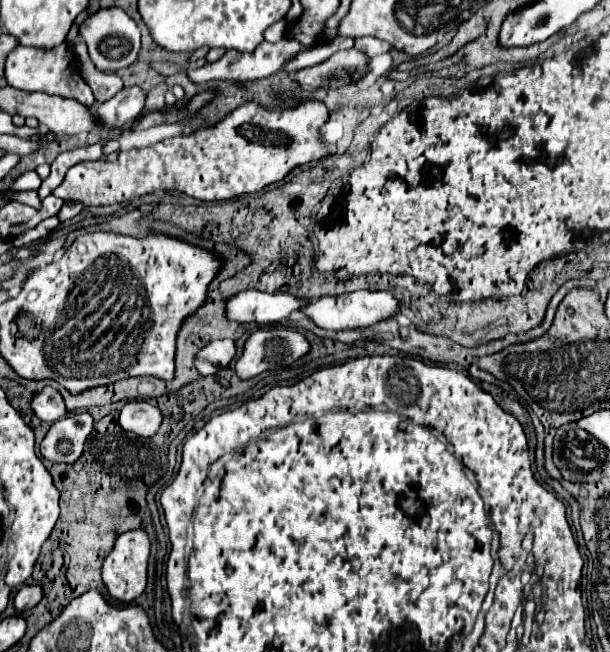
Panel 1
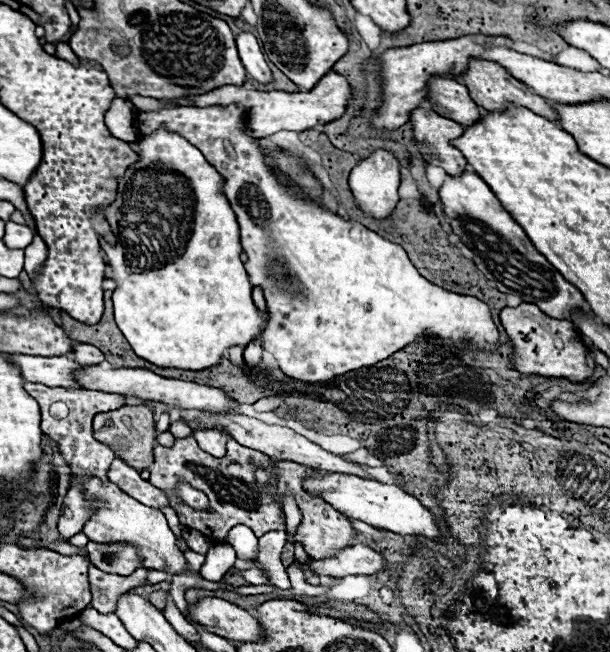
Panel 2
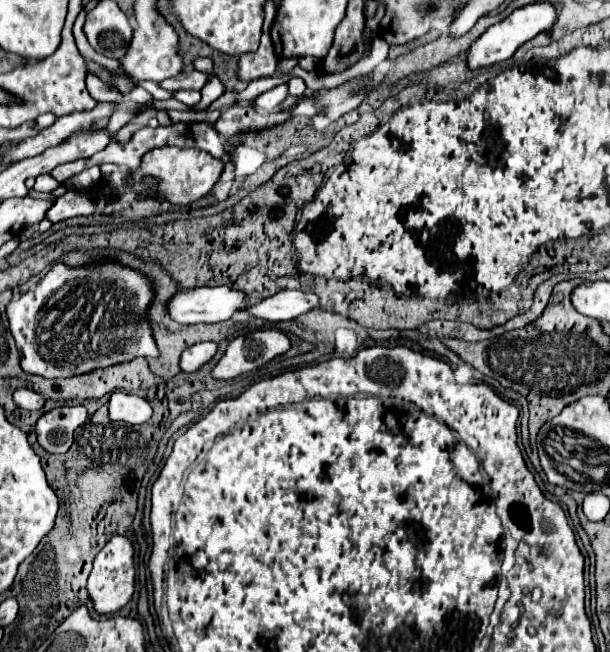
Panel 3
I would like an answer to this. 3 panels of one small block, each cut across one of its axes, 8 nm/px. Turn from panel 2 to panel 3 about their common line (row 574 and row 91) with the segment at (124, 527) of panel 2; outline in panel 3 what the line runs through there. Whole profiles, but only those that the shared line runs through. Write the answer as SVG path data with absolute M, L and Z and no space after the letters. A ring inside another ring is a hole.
M180 72L180 76L172 76L164 82L160 82L162 88L166 88L168 92L176 92L176 90L202 90L204 84L210 80L210 74L206 72Z

